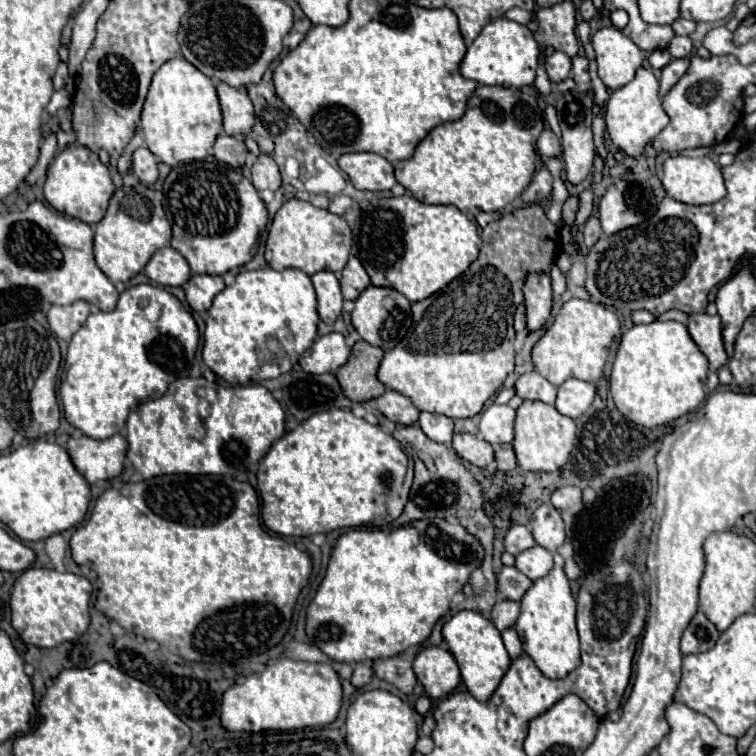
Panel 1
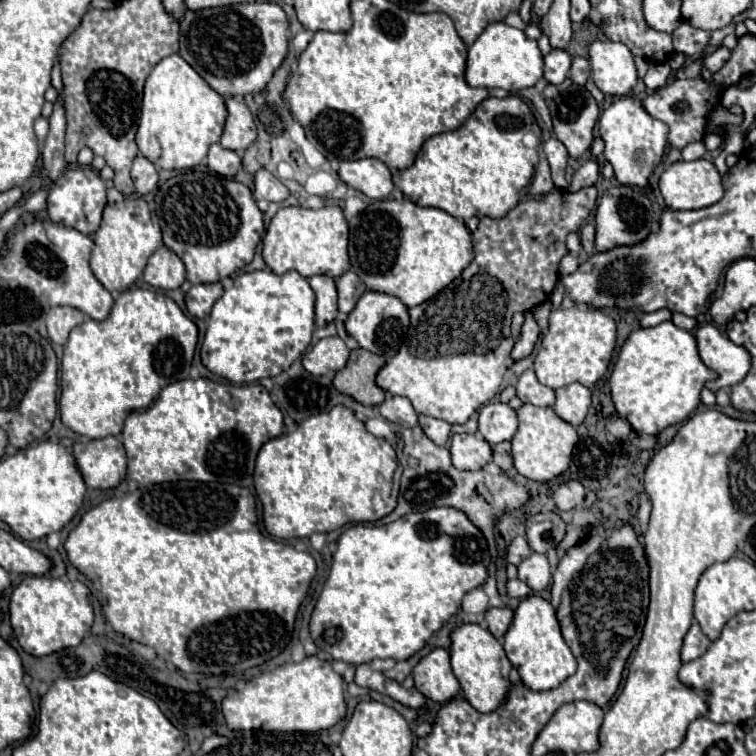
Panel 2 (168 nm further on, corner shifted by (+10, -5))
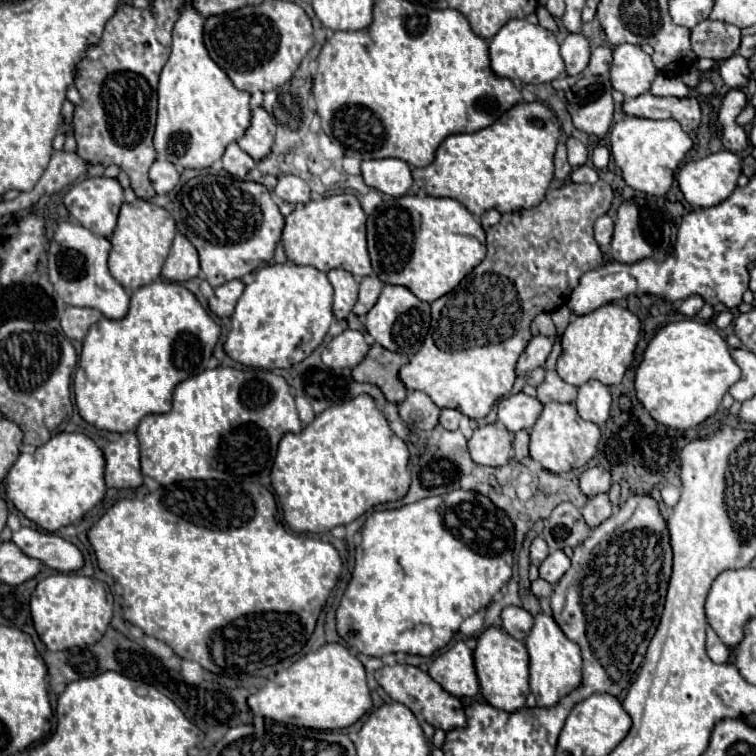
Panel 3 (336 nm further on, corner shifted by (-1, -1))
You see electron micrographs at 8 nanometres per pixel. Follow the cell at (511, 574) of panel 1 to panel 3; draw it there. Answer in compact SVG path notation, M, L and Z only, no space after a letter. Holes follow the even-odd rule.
M537 579L537 581L531 583L531 591L533 591L533 595L537 599L543 599L543 597L549 597L549 593L553 591L553 585L547 583L547 581L543 581L543 579Z

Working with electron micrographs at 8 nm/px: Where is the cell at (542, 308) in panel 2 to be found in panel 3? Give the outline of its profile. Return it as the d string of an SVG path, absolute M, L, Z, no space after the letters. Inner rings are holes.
M555 339L553 353L549 355L547 365L545 365L547 377L545 377L545 381L537 387L537 399L539 399L541 403L551 403L551 401L569 401L569 403L571 403L571 401L577 397L577 387L565 383L565 381L557 375L557 371L555 371L555 361L557 361L559 353L561 353L561 347L559 347L559 341Z

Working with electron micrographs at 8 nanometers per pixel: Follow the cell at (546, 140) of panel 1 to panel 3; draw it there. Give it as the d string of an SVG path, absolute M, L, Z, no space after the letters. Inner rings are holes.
M569 137L567 139L567 151L569 151L569 163L571 163L573 169L585 165L585 161L587 161L587 147L579 139Z

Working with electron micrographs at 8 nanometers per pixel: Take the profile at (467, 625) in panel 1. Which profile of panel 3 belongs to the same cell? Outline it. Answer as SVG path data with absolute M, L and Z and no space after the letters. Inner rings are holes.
M489 627L481 633L475 647L475 667L485 701L503 711L525 707L529 695L529 653L523 641L507 635L499 627Z

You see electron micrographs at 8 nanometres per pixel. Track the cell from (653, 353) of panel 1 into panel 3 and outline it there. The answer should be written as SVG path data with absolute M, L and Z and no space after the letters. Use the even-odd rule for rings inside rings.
M685 319L665 325L649 341L635 373L635 391L657 423L673 429L689 429L709 419L721 407L723 395L739 377L741 369L733 361L725 339L711 325Z

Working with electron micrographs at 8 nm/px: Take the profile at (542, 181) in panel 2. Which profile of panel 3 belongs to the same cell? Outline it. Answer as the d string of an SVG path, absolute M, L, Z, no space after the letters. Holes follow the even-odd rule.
M561 141L557 145L557 153L555 153L555 179L565 181L569 177L569 173L571 173L571 165L567 163L567 147Z

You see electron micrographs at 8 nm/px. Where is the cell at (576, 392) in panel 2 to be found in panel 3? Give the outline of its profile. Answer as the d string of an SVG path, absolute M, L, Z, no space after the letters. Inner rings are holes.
M587 381L579 387L579 395L575 399L575 407L585 421L603 425L609 419L611 411L611 391L601 381Z

